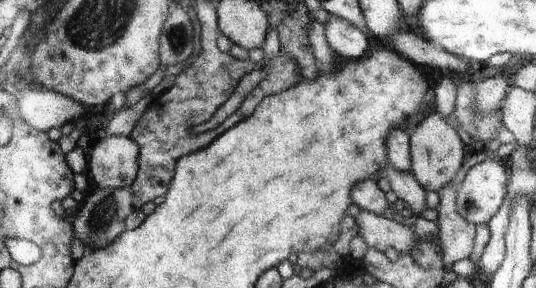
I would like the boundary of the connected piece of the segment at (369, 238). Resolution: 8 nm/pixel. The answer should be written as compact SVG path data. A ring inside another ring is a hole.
M365 209L359 210L356 224L359 235L368 247L382 253L388 248L394 248L399 254L410 252L413 242L418 240L412 227L403 226L393 219L384 218Z

